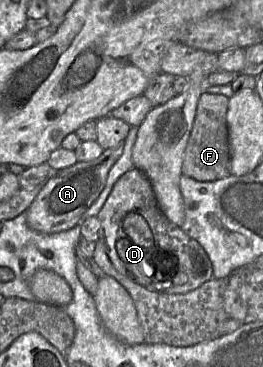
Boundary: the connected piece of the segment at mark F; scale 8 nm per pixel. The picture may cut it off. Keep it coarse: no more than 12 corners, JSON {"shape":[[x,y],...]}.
{"shape":[[204,92],[182,174],[231,175],[229,97]]}

